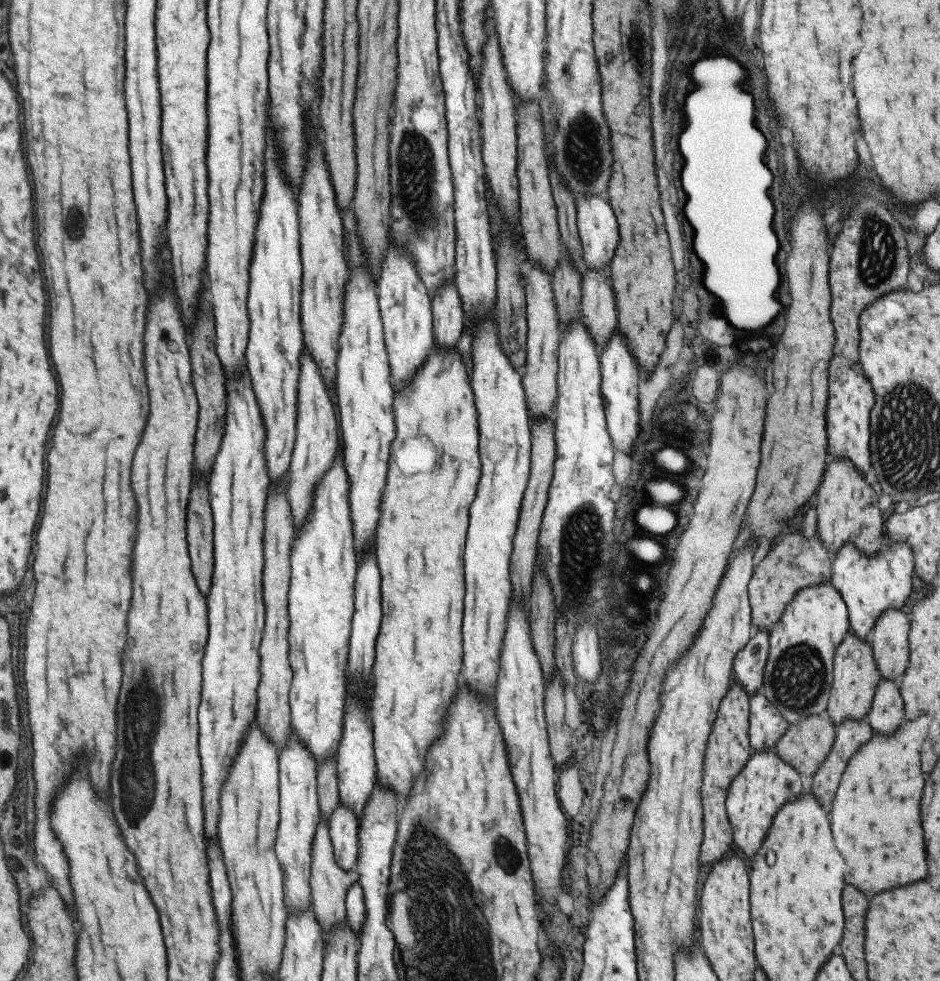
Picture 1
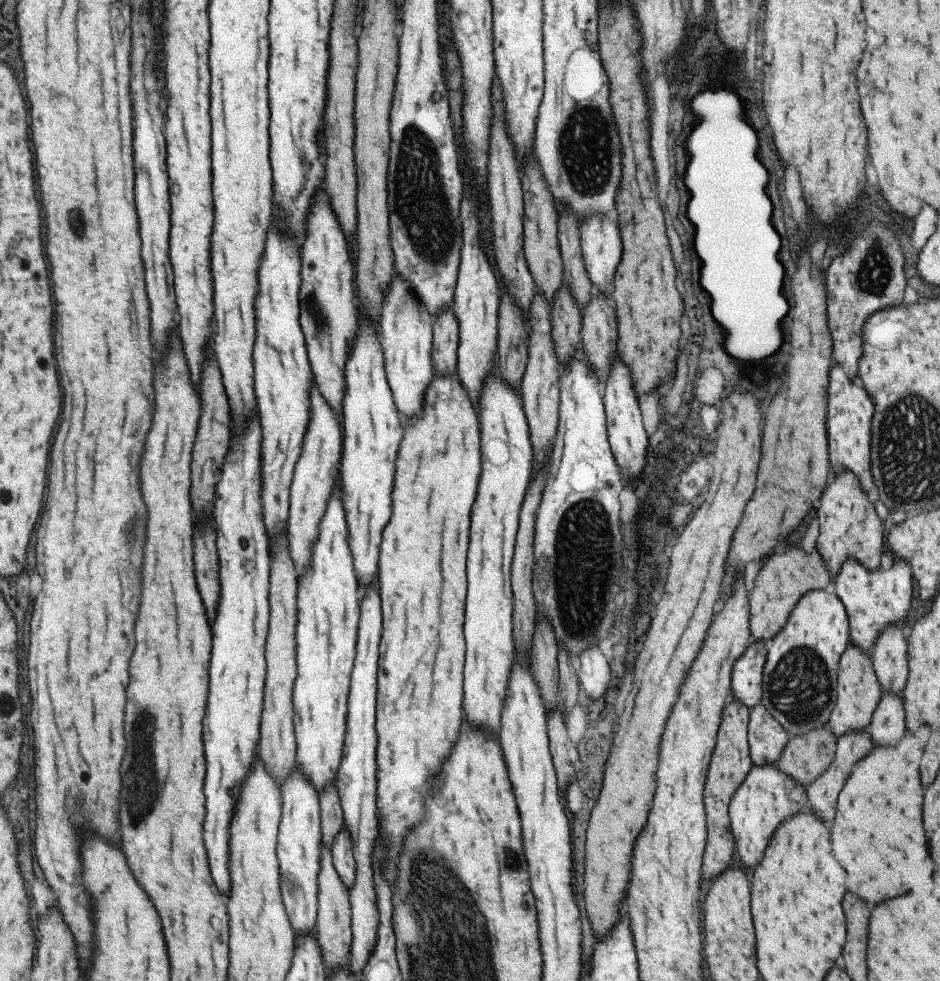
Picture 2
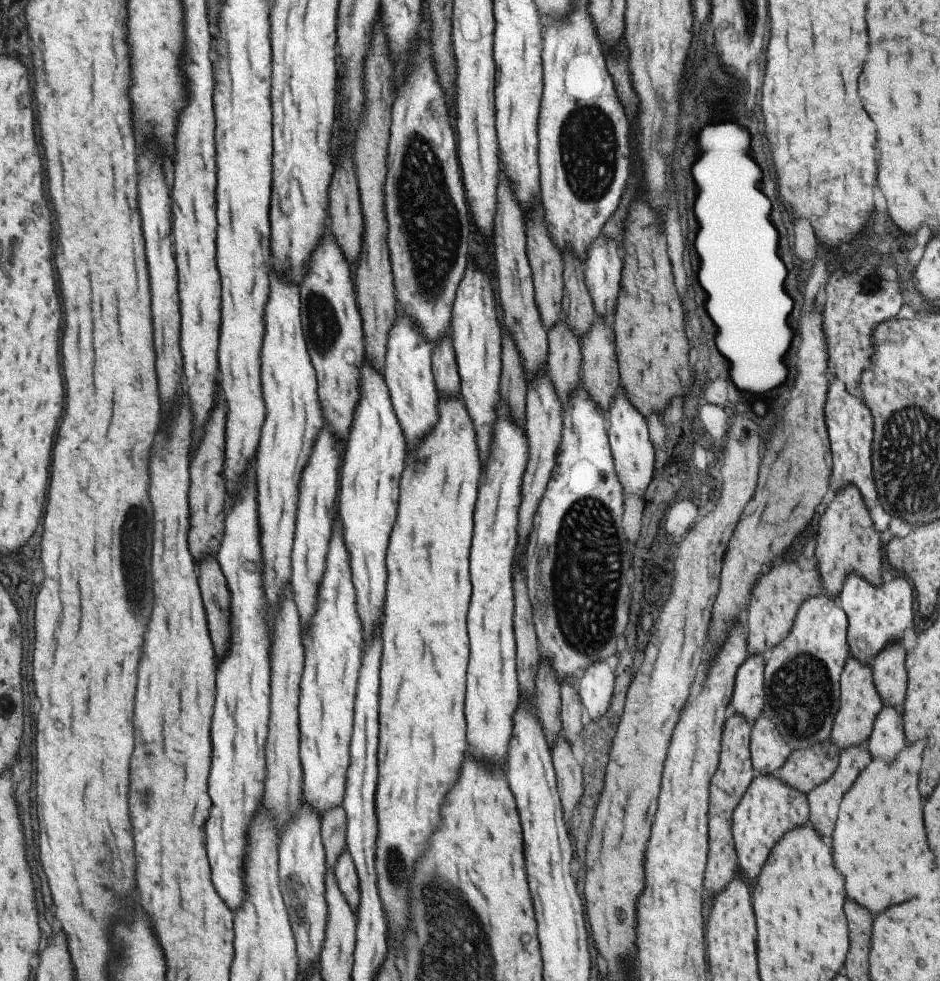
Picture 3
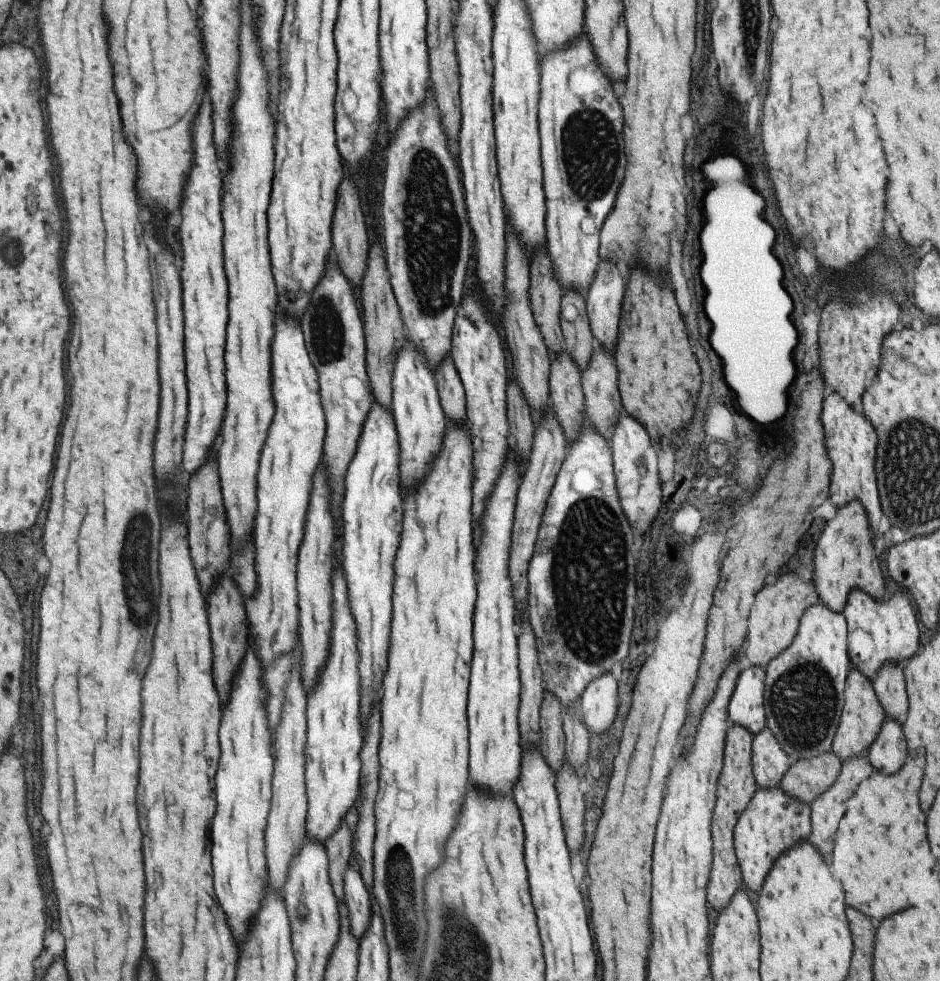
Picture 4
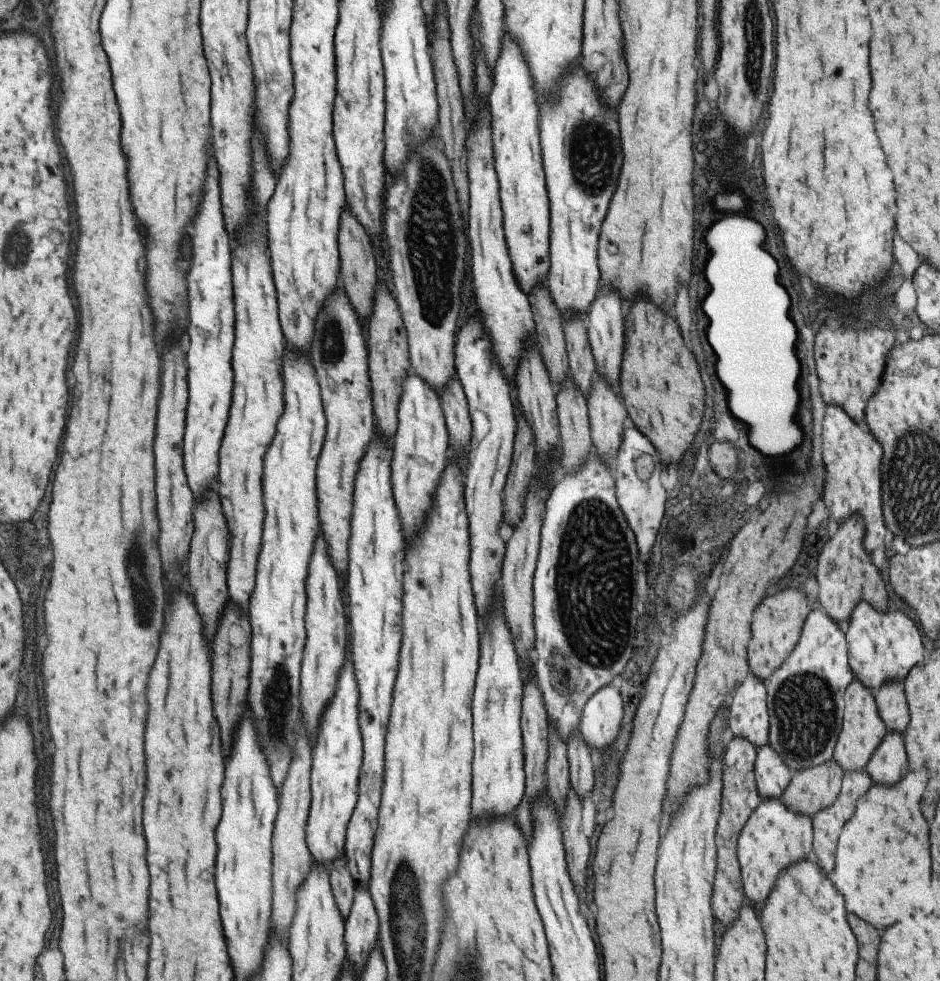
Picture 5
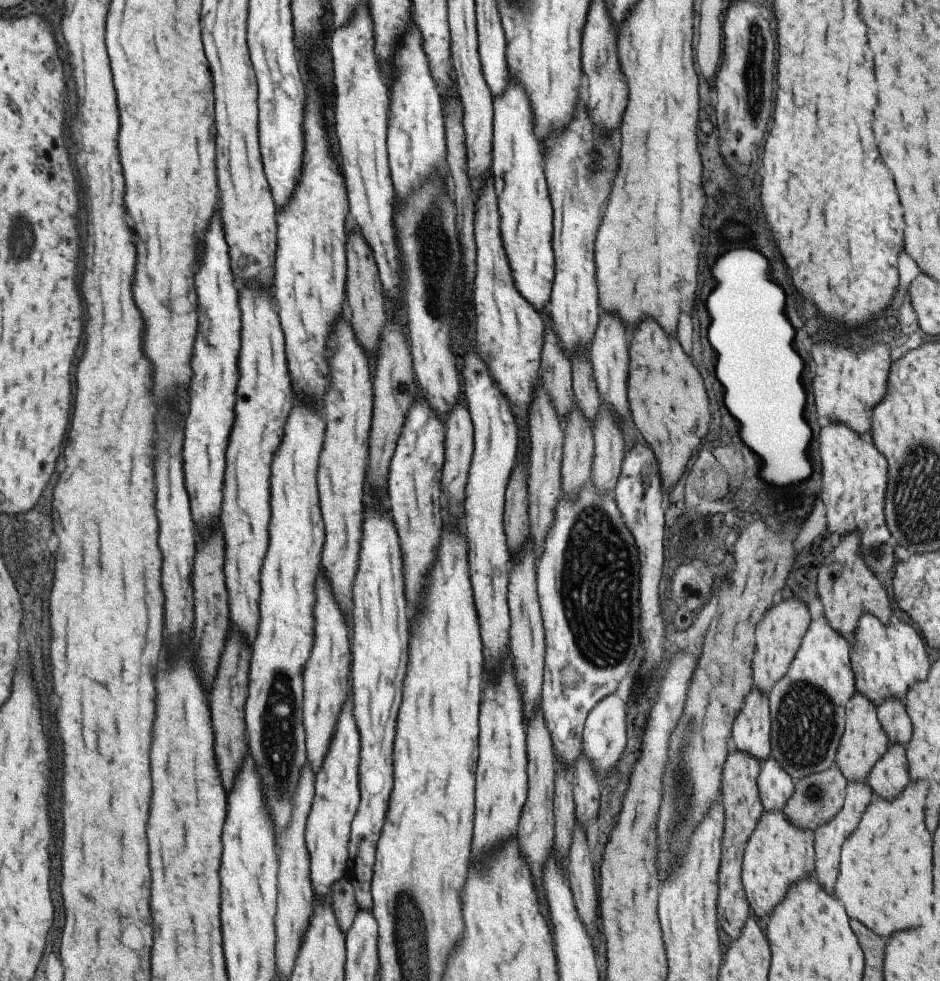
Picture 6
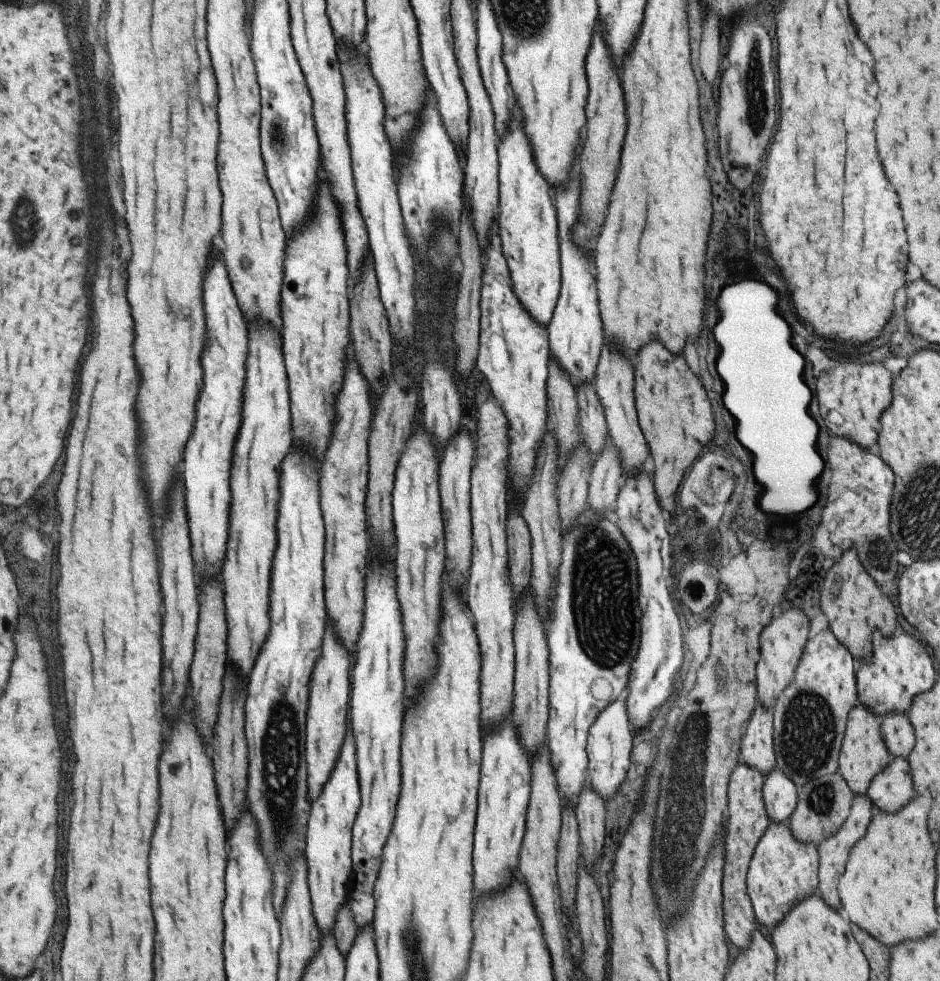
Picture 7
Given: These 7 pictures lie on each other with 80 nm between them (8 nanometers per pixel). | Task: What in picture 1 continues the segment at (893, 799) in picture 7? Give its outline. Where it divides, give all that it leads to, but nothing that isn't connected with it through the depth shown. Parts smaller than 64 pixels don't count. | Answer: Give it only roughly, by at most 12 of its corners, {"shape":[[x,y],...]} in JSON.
{"shape":[[881,679],[865,716],[873,733],[891,736],[903,720],[893,682]]}

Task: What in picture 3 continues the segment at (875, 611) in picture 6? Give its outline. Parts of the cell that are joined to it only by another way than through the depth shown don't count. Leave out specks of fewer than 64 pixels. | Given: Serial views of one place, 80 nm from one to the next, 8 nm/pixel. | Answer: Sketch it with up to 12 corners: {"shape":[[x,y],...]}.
{"shape":[[857,488],[834,494],[814,548],[822,590],[835,600],[844,578],[870,585],[879,532]]}

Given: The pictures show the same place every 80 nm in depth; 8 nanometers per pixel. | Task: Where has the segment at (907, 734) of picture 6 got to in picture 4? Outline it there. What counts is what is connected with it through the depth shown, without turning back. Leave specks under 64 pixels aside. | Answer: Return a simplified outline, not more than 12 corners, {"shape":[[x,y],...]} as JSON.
{"shape":[[902,664],[872,678],[884,716],[899,724],[908,709]]}

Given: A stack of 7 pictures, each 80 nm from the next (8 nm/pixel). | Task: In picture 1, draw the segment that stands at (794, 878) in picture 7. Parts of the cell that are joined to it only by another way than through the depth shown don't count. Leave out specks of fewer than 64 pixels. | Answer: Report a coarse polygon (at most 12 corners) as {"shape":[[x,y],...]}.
{"shape":[[773,750],[751,752],[727,791],[733,844],[751,858],[801,794]]}

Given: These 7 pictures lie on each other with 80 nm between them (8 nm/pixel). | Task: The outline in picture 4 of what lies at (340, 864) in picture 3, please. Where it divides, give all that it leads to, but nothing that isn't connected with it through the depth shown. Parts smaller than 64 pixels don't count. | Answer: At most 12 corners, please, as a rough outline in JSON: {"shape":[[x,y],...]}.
{"shape":[[349,862],[343,875],[349,932],[358,940],[370,925],[370,892]]}

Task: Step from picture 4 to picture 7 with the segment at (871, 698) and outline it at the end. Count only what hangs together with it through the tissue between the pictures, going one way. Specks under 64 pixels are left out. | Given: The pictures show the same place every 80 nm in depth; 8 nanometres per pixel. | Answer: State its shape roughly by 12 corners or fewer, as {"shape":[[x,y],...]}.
{"shape":[[857,702],[837,772],[853,794],[893,760],[880,718]]}

